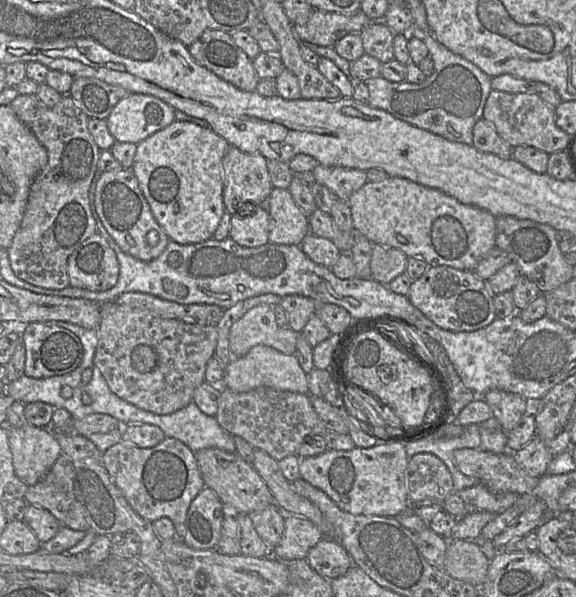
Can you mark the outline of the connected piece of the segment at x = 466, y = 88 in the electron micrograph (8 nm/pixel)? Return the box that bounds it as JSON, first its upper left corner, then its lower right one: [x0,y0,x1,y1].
[365,32,492,145]

